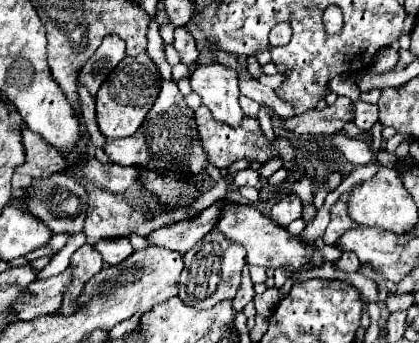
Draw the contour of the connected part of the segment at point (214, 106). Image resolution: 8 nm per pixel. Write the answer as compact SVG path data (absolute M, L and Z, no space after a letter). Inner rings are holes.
M211 63L199 65L191 73L191 87L197 95L201 95L203 103L209 107L211 115L231 127L239 127L243 119L243 111L239 107L239 87L237 73Z

